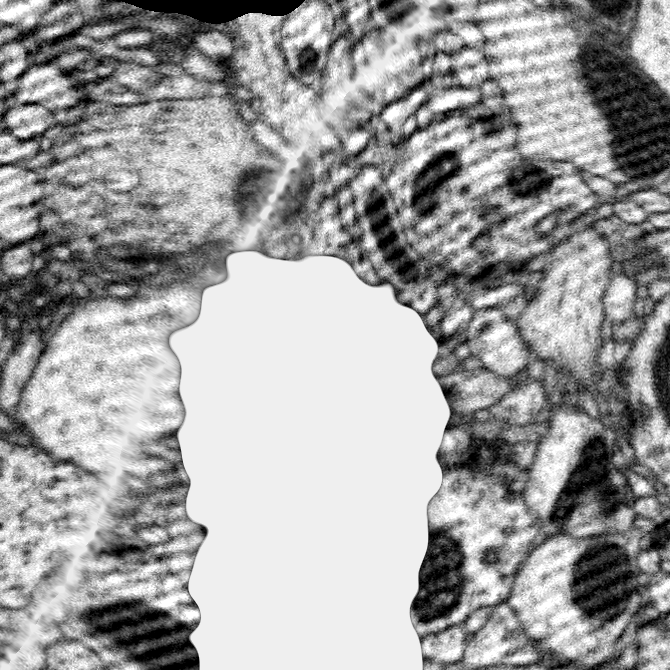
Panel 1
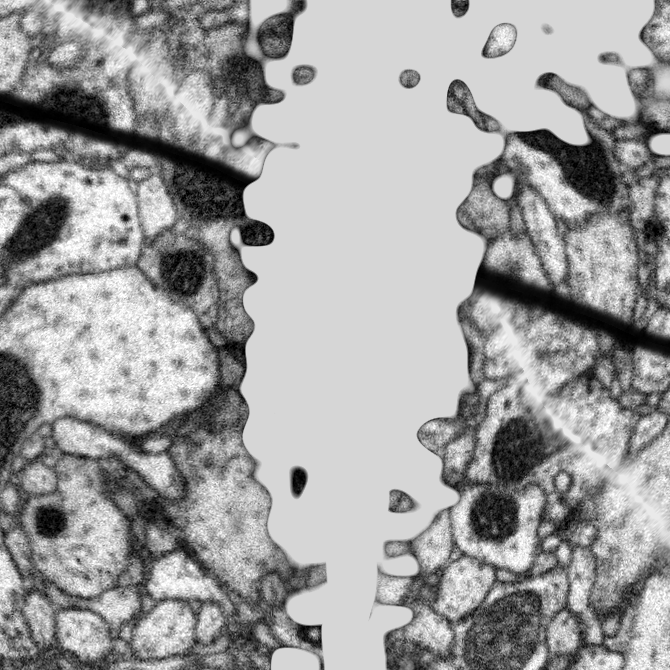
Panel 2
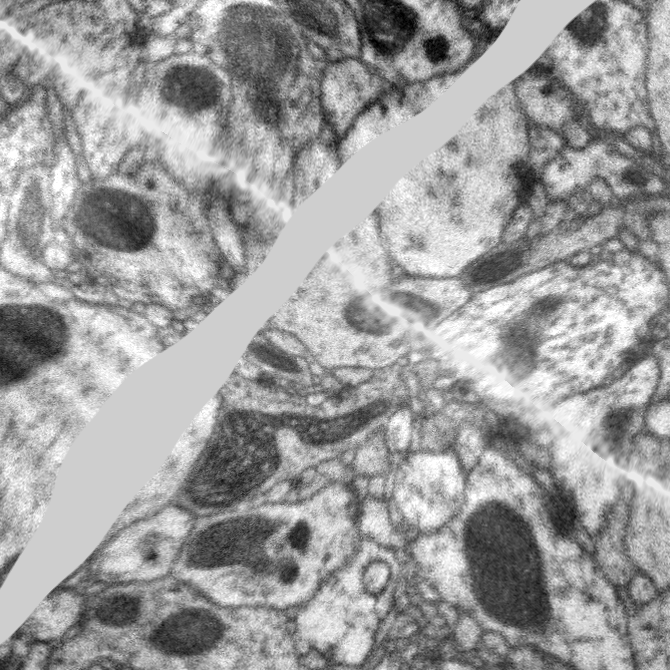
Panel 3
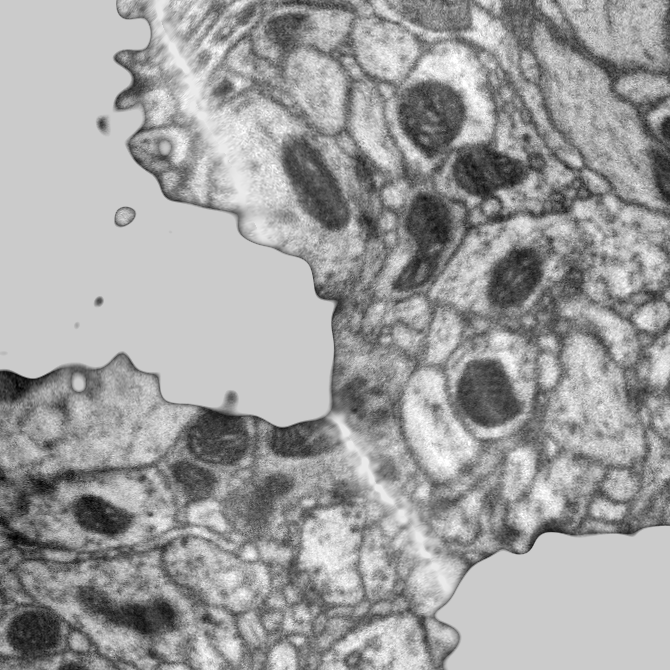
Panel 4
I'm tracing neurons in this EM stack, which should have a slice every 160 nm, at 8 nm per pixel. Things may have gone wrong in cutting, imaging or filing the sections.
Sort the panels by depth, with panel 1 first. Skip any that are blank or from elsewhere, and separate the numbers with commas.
1, 2, 4, 3

